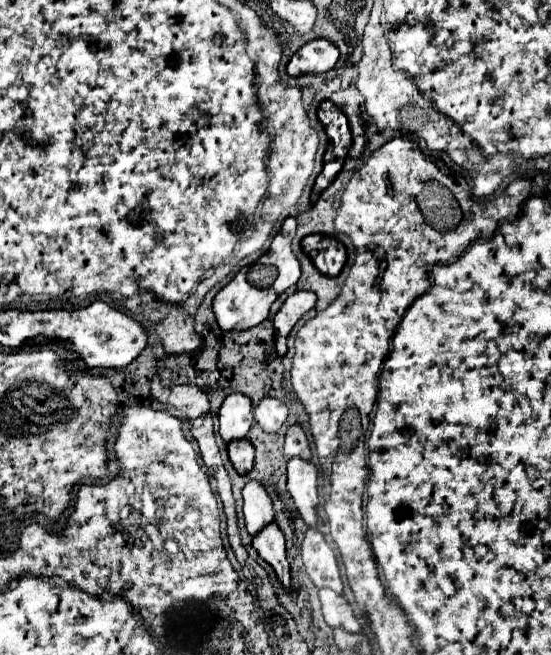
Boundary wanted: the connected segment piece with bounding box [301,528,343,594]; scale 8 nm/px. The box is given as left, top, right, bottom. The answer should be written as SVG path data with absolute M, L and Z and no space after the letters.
M309 528L301 546L301 556L307 568L307 574L315 582L317 588L331 588L335 592L343 592L343 584L339 578L339 566L333 550L327 546L325 536L317 528Z

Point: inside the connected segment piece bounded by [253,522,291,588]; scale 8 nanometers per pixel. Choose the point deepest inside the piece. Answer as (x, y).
(270, 543)

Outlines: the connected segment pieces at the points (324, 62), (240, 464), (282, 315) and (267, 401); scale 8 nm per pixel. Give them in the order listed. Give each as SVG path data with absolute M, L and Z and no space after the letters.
M317 38L303 44L289 60L287 74L323 74L335 66L339 60L339 50L331 40Z
M249 438L229 442L229 458L239 474L249 474L249 470L253 468L253 458L255 458L253 444L249 444Z
M297 292L293 296L289 296L281 310L277 312L275 316L275 330L277 330L277 350L279 354L283 356L287 352L287 346L285 346L285 338L289 336L291 328L295 326L295 322L305 314L309 312L313 306L315 306L315 300L317 296L313 292Z
M263 398L255 408L255 420L265 432L277 432L287 420L287 406L277 398Z

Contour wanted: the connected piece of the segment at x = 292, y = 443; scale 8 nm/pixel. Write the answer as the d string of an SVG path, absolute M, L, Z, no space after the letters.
M293 424L287 428L287 434L285 434L285 456L287 458L293 458L293 456L299 456L303 460L309 460L311 458L311 450L309 450L309 440L303 432L303 428L299 424Z

